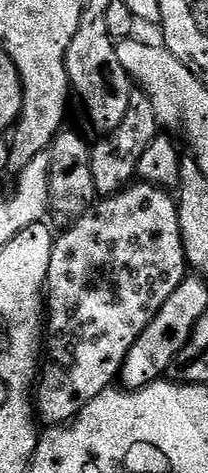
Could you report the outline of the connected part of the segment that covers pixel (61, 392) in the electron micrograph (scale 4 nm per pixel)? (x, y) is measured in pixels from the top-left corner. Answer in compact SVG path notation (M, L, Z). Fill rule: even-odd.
M131 183L118 193L96 200L92 208L54 238L45 286L45 360L37 385L40 422L47 421L43 423L48 426L70 422L101 391L112 388L141 331L149 327L157 311L165 307L165 299L188 276L175 202L176 198L166 188Z

